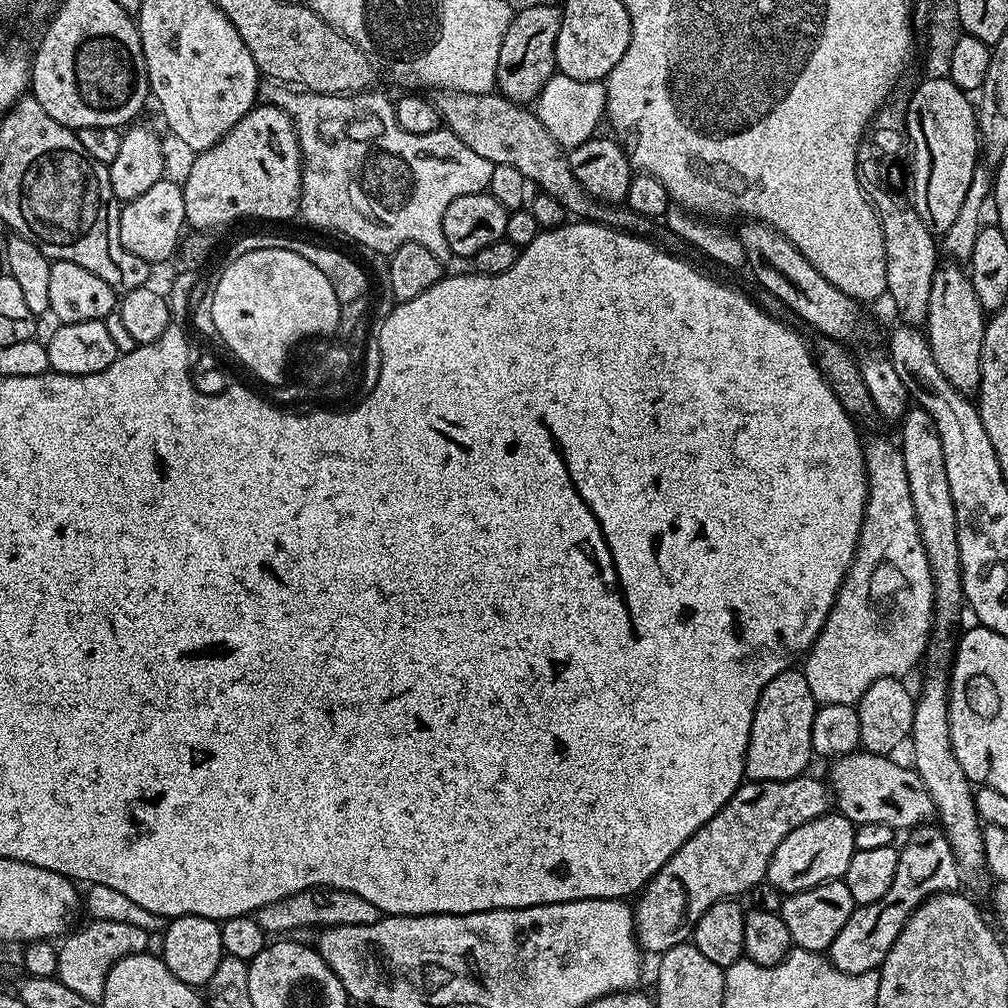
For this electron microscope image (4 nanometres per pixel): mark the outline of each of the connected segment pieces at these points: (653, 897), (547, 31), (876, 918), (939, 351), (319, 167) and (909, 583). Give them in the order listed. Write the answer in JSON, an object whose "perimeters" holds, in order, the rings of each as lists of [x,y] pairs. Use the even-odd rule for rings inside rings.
{"perimeters":[[[[805,774],[782,782],[748,780],[741,784],[730,802],[675,852],[639,893],[634,923],[641,949],[659,954],[685,943],[696,929],[698,918],[714,902],[743,897],[743,892],[751,893],[765,883],[778,842],[790,830],[829,811],[834,797],[829,785],[820,780]]],[[[532,4],[515,13],[502,38],[502,50],[498,50],[498,70],[496,88],[499,95],[515,104],[531,105],[532,99],[540,91],[549,87],[553,76],[557,75],[556,39],[560,29],[561,9],[552,4]]],[[[921,826],[911,829],[909,836],[912,837],[905,842],[904,848],[899,849],[898,870],[894,870],[890,890],[886,890],[878,902],[853,908],[850,918],[846,918],[846,926],[842,926],[838,938],[834,938],[827,950],[826,955],[832,965],[846,974],[877,971],[884,963],[886,954],[890,954],[894,942],[898,942],[898,934],[902,934],[914,910],[939,892],[954,892],[961,887],[962,869],[954,858],[954,850],[950,850],[950,842],[945,838],[943,828]]],[[[944,263],[937,267],[934,282],[930,286],[930,306],[926,321],[928,345],[934,362],[938,362],[938,370],[946,374],[946,382],[950,382],[950,386],[954,386],[954,390],[963,396],[971,397],[980,391],[980,359],[986,313],[978,302],[978,294],[974,294],[974,286],[967,271],[959,263]]],[[[284,86],[273,88],[276,89],[273,90],[272,96],[270,96],[271,103],[278,108],[283,108],[285,114],[294,122],[294,130],[300,143],[302,190],[300,191],[299,215],[304,216],[305,222],[310,227],[329,228],[332,232],[345,232],[350,239],[357,240],[362,247],[369,248],[372,252],[390,254],[394,249],[406,242],[418,242],[422,246],[426,246],[426,250],[430,250],[430,254],[434,254],[434,258],[438,258],[442,262],[449,259],[450,253],[446,246],[446,238],[442,234],[442,214],[446,214],[446,206],[450,206],[450,202],[454,198],[462,198],[462,194],[483,192],[489,187],[493,168],[493,164],[489,160],[474,154],[474,150],[470,150],[470,146],[466,146],[453,132],[447,130],[422,134],[421,136],[418,134],[406,134],[406,130],[402,130],[402,126],[398,126],[396,121],[395,103],[391,99],[387,100],[382,93],[376,92],[377,90],[357,92],[355,94],[325,94],[307,90],[289,90]]],[[[876,436],[864,444],[864,461],[868,471],[868,501],[856,553],[818,638],[802,660],[806,686],[810,686],[810,694],[814,694],[817,705],[855,706],[878,678],[907,677],[907,672],[925,659],[932,638],[936,594],[918,518],[914,514],[914,498],[910,498],[906,462],[899,447],[884,436]]]]}

